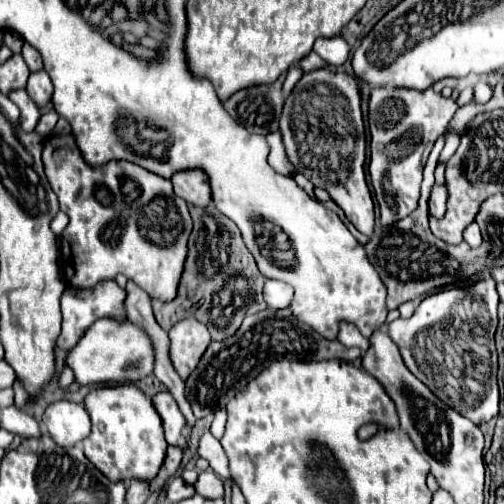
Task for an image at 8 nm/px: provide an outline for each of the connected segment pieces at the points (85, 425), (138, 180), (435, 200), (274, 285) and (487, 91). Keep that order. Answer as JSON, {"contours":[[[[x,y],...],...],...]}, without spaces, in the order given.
{"contours":[[[[66,399],[48,405],[42,425],[60,447],[72,447],[90,433],[90,417],[86,409]]],[[[72,135],[50,137],[44,145],[42,161],[46,177],[58,197],[60,209],[70,217],[70,223],[64,229],[70,257],[62,257],[66,283],[76,289],[92,289],[102,281],[114,281],[118,275],[124,275],[128,281],[134,281],[140,289],[144,289],[150,299],[164,303],[174,301],[178,293],[178,281],[182,277],[182,265],[186,261],[192,219],[186,201],[174,195],[170,179],[150,173],[130,161],[110,161],[102,167],[90,167],[82,161],[80,149],[76,147]]],[[[434,185],[432,197],[430,197],[430,215],[442,219],[444,213],[446,213],[446,187]]],[[[266,279],[266,283],[264,283],[264,301],[268,303],[270,309],[284,309],[284,307],[288,307],[290,299],[292,299],[292,287],[288,287],[282,281]]],[[[482,77],[474,87],[474,101],[476,103],[488,103],[490,97],[492,97],[492,87],[488,85],[486,77]]]]}

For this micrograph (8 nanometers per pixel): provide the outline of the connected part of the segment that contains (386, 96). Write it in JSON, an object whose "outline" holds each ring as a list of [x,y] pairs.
{"outline":[[[380,87],[370,93],[368,103],[368,129],[370,129],[370,181],[380,205],[380,219],[392,225],[410,215],[420,197],[422,169],[436,143],[446,131],[458,105],[452,97],[442,97],[434,89],[388,89]]]}

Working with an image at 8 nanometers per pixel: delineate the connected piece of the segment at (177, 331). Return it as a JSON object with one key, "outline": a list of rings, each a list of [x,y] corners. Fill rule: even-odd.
{"outline":[[[190,317],[172,325],[168,337],[170,337],[170,361],[176,373],[186,381],[188,375],[196,369],[206,347],[210,345],[210,333],[198,319]]]}

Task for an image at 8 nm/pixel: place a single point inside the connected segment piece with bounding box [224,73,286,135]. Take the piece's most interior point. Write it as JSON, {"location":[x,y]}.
{"location":[258,108]}

